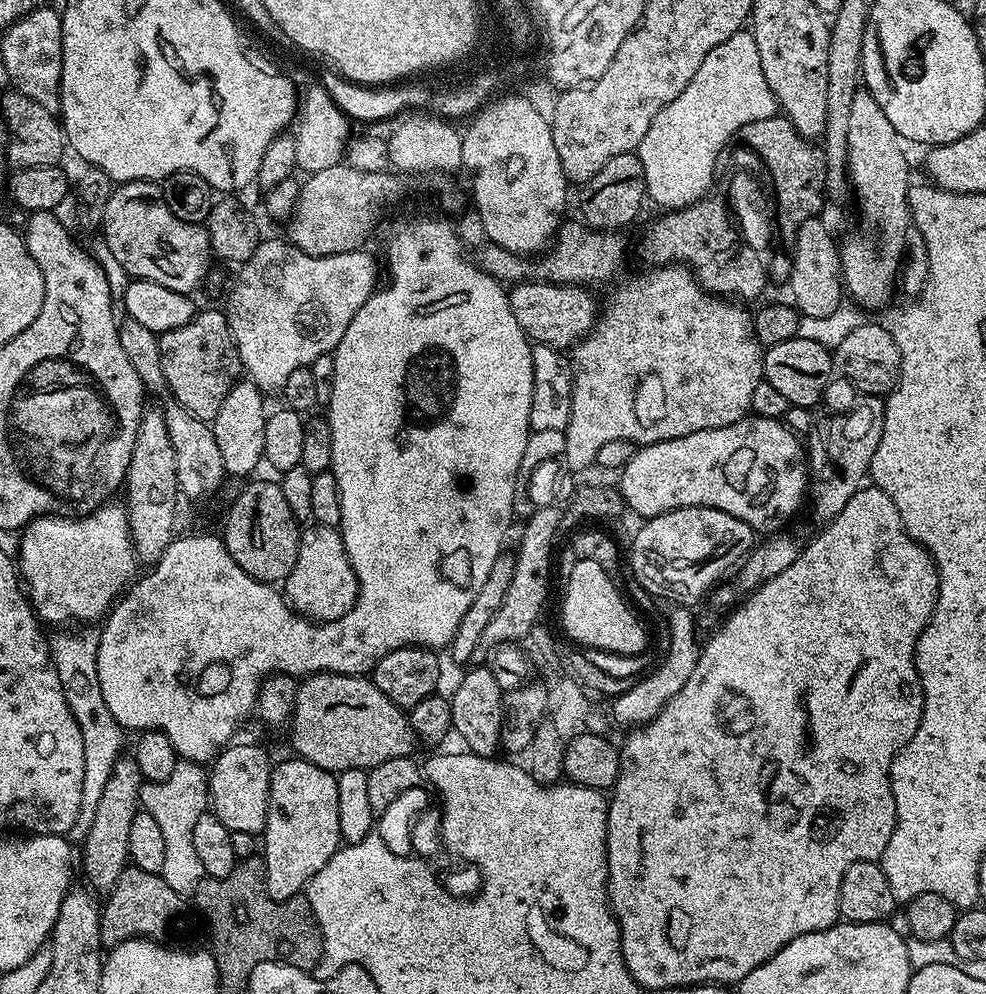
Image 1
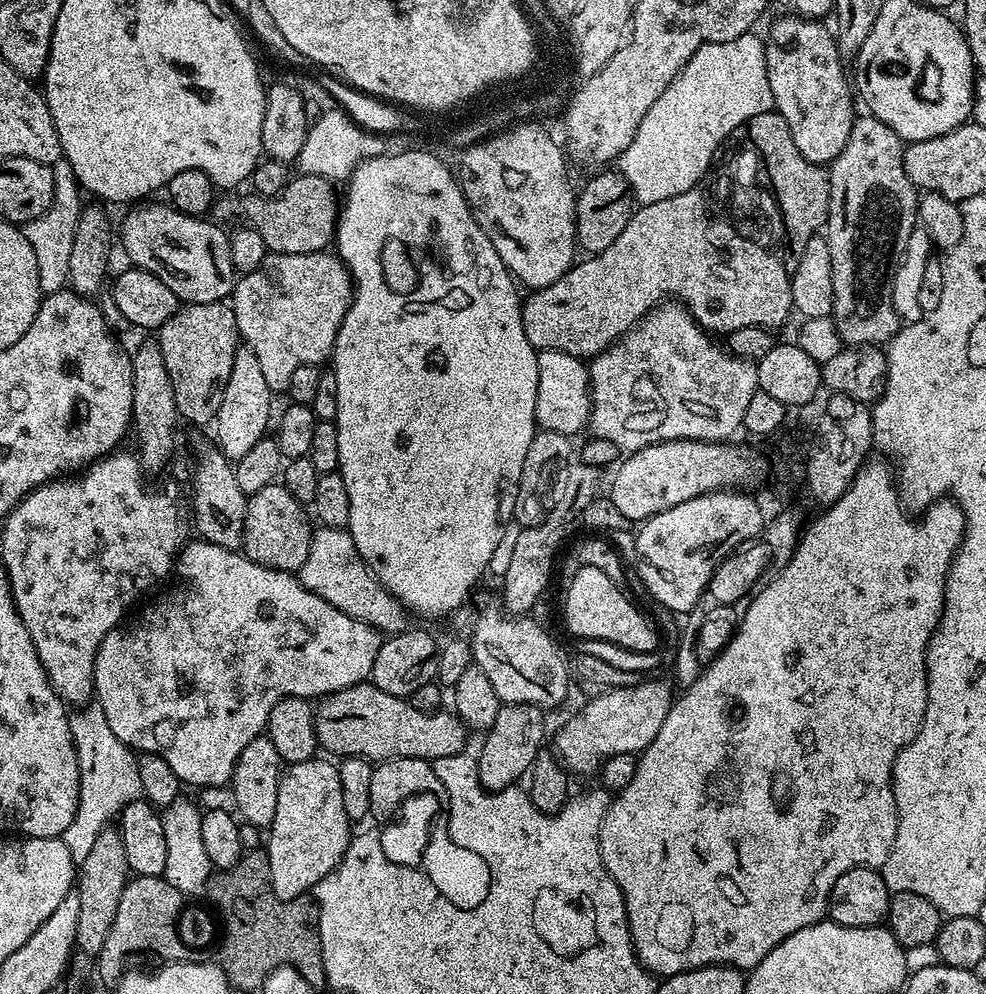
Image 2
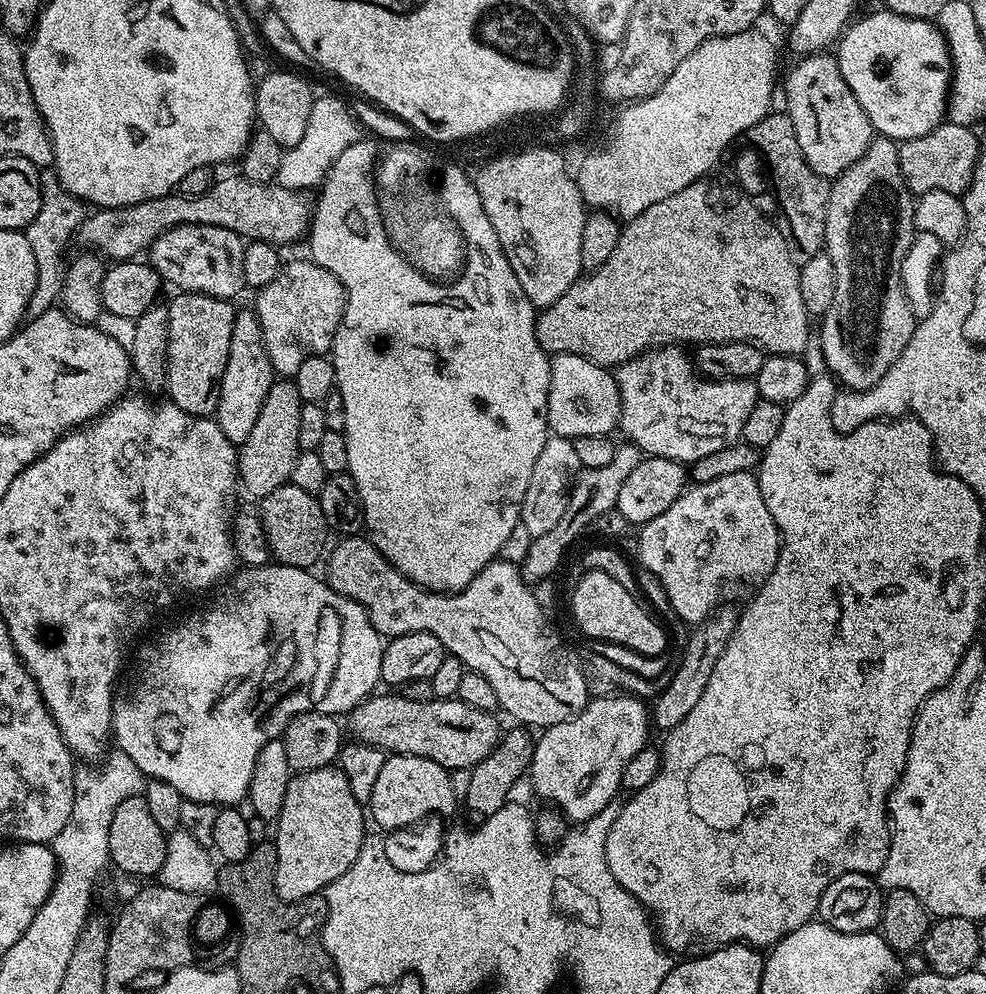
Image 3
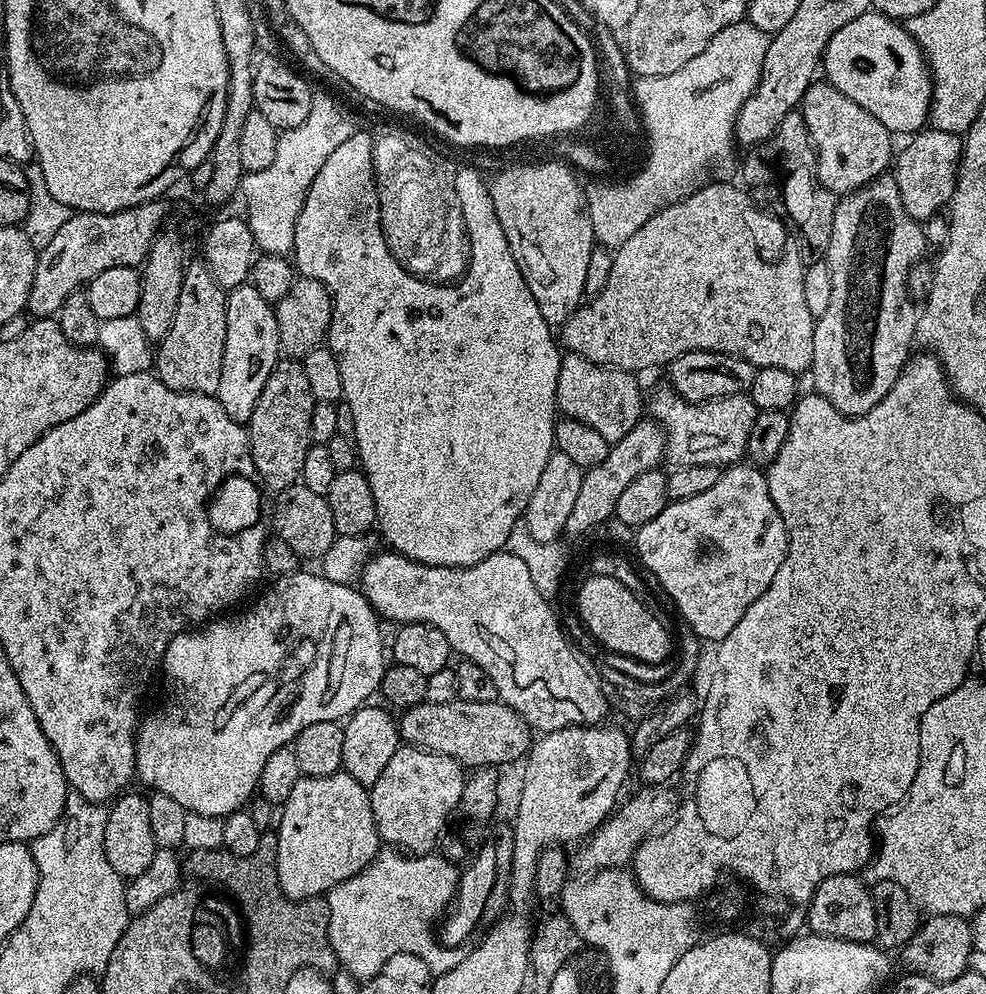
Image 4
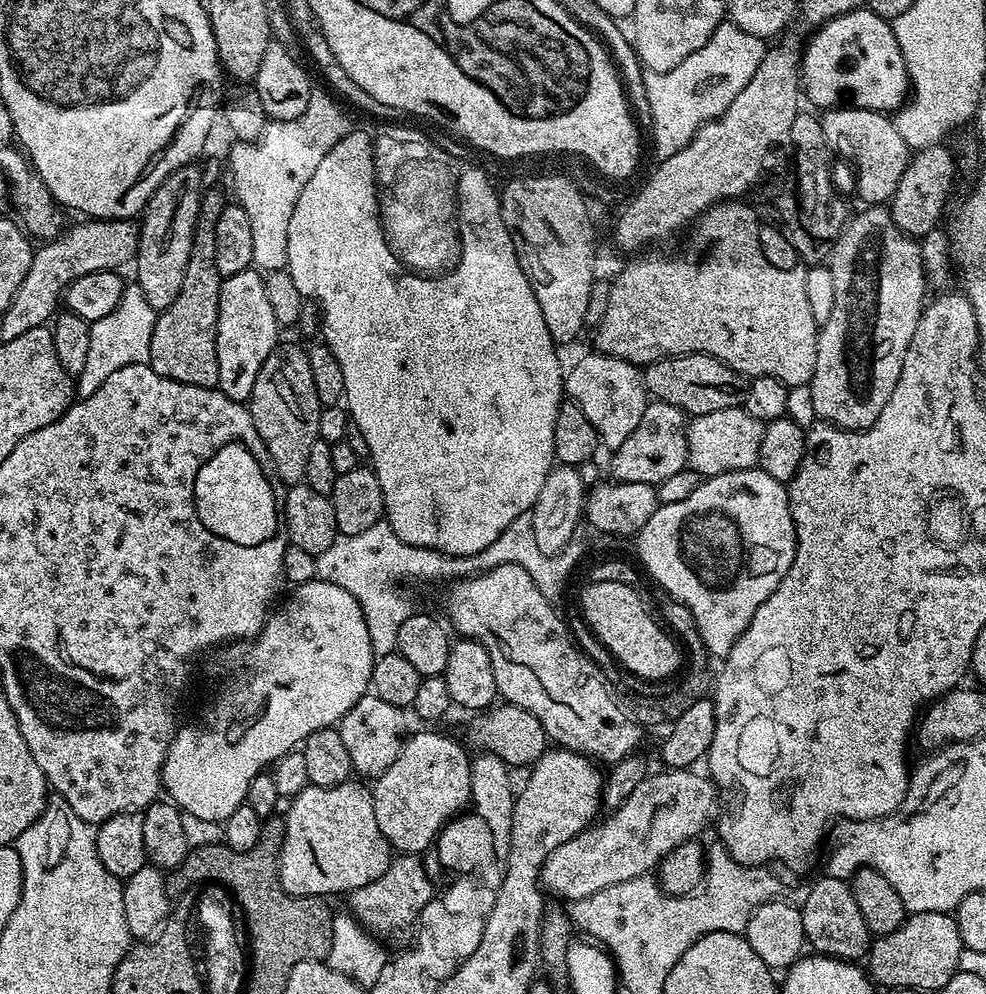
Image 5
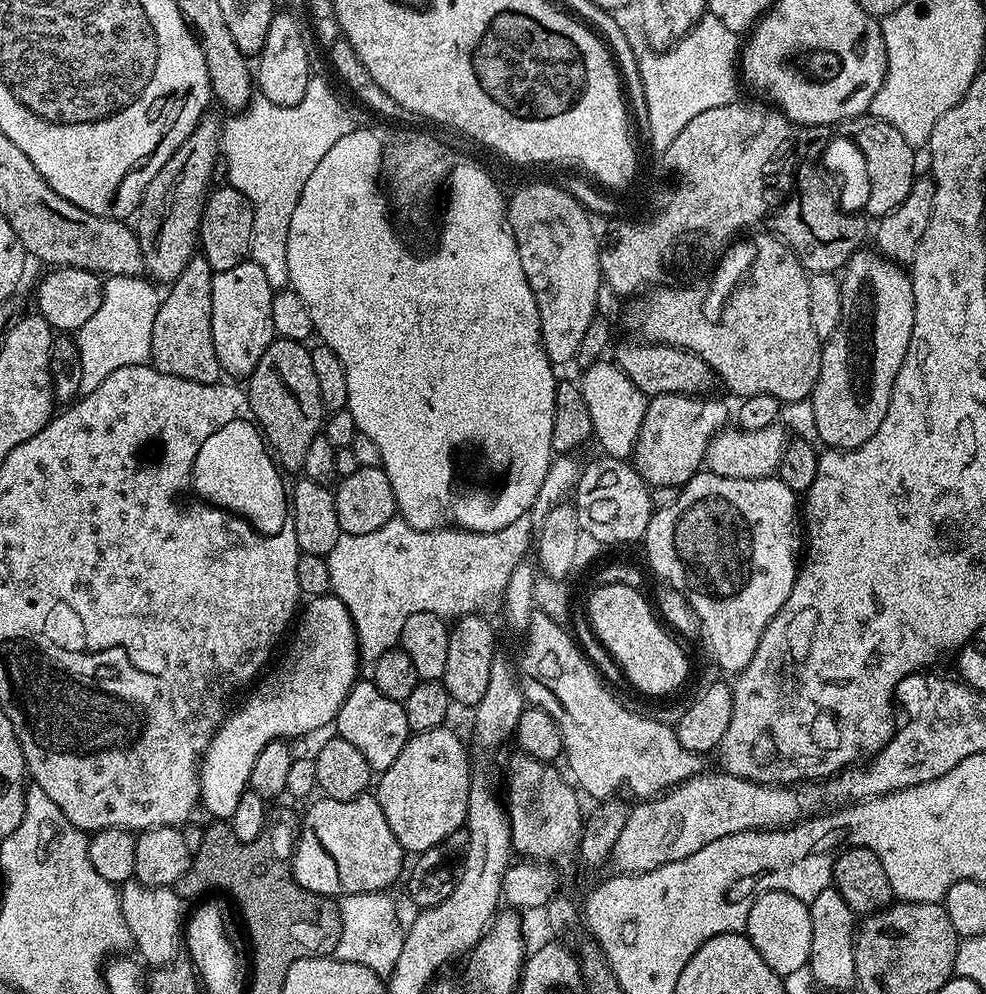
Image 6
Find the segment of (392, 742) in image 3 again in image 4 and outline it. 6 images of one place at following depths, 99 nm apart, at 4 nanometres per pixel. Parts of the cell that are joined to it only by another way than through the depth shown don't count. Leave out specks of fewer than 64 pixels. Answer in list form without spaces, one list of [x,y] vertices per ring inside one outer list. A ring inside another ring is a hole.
[[[459,698],[450,702],[427,702],[399,713],[401,741],[460,761],[465,769],[491,768],[523,761],[534,743],[534,732],[516,711],[499,699],[470,702]]]

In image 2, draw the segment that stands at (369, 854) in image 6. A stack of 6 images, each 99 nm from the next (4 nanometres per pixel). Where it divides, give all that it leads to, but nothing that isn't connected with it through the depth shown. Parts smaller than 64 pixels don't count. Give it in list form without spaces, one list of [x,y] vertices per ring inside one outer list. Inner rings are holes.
[[[313,758],[306,762],[289,764],[280,773],[278,810],[274,810],[274,822],[266,836],[266,851],[270,862],[272,889],[274,894],[283,900],[293,900],[311,893],[316,884],[322,882],[322,878],[326,878],[326,874],[334,872],[354,835],[353,821],[349,820],[346,805],[342,802],[342,778],[339,767],[331,759],[320,759]]]

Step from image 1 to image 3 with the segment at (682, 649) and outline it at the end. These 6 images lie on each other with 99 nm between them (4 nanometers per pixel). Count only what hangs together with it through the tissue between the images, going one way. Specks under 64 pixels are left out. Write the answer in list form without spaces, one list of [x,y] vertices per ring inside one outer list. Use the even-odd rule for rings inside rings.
[[[613,694],[589,699],[577,716],[545,728],[535,737],[530,765],[533,790],[544,799],[542,801],[555,805],[569,822],[594,818],[598,810],[603,810],[611,800],[617,799],[616,791],[621,791],[626,766],[634,754],[638,754],[638,750],[649,743],[648,728],[650,729],[650,708],[639,696]]]

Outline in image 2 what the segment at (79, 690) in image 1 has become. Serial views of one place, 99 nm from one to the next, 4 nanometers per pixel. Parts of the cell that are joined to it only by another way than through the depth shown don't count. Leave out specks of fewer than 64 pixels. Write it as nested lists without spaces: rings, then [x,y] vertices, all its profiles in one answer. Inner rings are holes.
[[[89,702],[69,715],[72,741],[78,758],[78,806],[74,822],[66,826],[62,839],[76,862],[90,854],[98,834],[119,817],[130,802],[141,799],[142,781],[138,778],[138,756],[114,735],[106,723],[102,706]]]

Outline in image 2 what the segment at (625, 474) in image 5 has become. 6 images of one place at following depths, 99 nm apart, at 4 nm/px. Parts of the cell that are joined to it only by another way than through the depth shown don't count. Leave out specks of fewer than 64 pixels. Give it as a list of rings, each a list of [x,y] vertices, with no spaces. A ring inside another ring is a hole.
[[[572,462],[568,468],[568,489],[560,496],[556,505],[547,509],[545,518],[538,526],[519,529],[512,544],[512,553],[508,556],[508,565],[504,568],[504,604],[503,611],[513,617],[531,613],[531,608],[544,596],[548,583],[552,580],[552,567],[556,564],[556,551],[560,543],[568,536],[572,523],[579,521],[586,506],[598,497],[601,469],[591,468],[588,464]]]

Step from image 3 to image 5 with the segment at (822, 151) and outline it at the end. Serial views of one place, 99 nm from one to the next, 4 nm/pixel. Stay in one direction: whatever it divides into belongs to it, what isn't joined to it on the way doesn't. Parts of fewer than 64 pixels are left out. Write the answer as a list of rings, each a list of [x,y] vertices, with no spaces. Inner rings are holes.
[[[837,106],[827,109],[820,116],[822,134],[826,134],[829,149],[837,157],[852,163],[856,171],[856,192],[868,206],[884,206],[891,201],[894,190],[898,190],[898,178],[906,170],[910,149],[898,134],[892,116],[882,112],[868,112],[864,108]]]

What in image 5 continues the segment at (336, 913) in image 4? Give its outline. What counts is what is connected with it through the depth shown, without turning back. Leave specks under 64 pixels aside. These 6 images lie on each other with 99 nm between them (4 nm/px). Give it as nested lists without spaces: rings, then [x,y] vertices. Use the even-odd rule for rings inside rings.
[[[412,854],[397,855],[386,870],[386,874],[382,874],[382,878],[351,893],[352,916],[361,927],[375,937],[396,936],[399,932],[406,931],[408,927],[411,929],[419,921],[422,909],[432,900],[434,889],[432,889],[432,880],[428,877],[429,869],[421,861],[420,865],[416,860],[419,859]]]

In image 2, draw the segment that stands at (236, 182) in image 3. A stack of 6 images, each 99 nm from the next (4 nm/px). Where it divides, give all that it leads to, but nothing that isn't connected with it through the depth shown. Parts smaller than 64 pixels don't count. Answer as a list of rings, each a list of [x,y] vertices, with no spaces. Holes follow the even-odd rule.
[[[296,174],[289,179],[286,187],[279,192],[277,196],[261,196],[259,194],[251,194],[252,196],[232,196],[236,194],[224,194],[217,199],[214,205],[215,215],[220,215],[221,221],[228,220],[231,216],[241,216],[243,223],[249,228],[258,230],[258,234],[262,234],[262,242],[266,242],[269,252],[277,252],[278,254],[310,254],[311,252],[323,252],[336,239],[336,222],[340,219],[341,201],[338,199],[338,192],[336,196],[337,185],[333,181],[327,180],[325,176],[305,176],[303,174]]]

